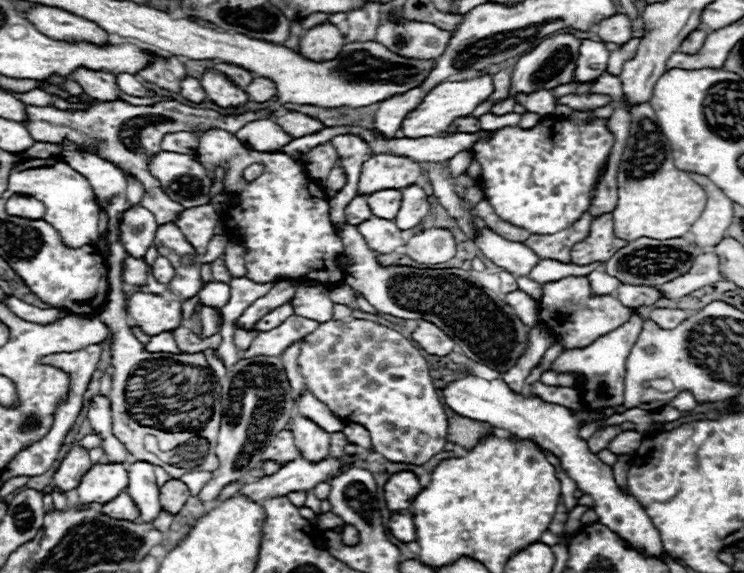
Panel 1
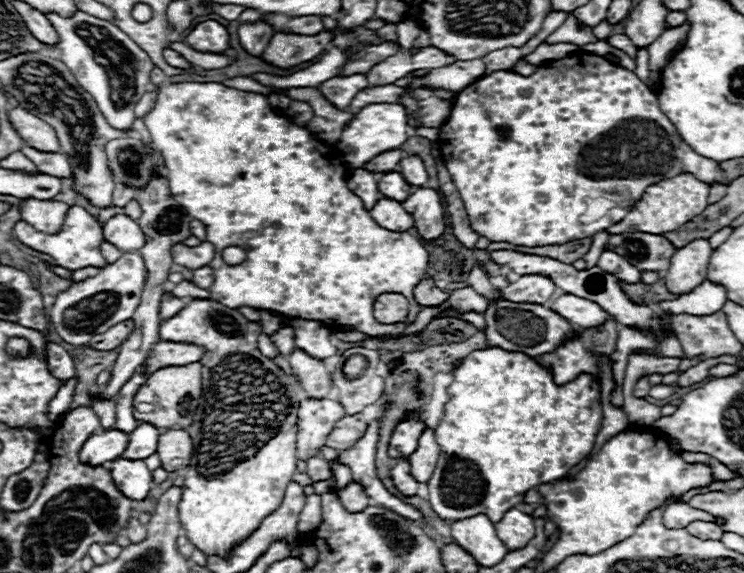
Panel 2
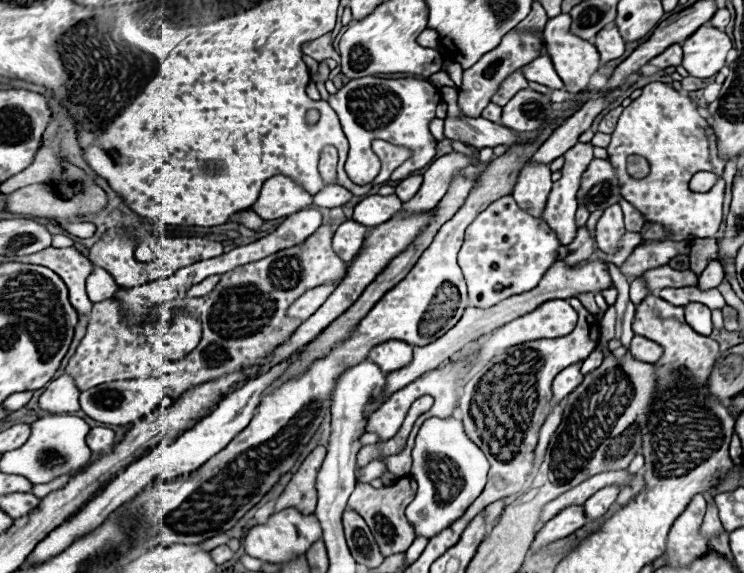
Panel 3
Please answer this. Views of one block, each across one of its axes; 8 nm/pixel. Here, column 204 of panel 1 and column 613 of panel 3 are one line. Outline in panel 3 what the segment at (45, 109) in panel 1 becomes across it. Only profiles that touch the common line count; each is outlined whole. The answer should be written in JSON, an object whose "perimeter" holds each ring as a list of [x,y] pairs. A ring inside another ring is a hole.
{"perimeter":[[[618,106],[618,108],[614,108],[614,110],[610,110],[604,118],[602,118],[602,122],[600,122],[600,126],[598,126],[598,130],[602,130],[602,132],[606,132],[606,134],[612,134],[614,132],[614,126],[616,126],[616,120],[618,120],[618,116],[622,114],[622,106]]]}

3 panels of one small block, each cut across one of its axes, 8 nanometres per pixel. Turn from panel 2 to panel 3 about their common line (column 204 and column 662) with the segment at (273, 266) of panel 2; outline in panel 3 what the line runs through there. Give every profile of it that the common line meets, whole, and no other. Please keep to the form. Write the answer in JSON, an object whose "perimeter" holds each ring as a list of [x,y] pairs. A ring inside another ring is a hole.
{"perimeter":[[[652,82],[652,84],[644,86],[642,96],[636,98],[628,108],[624,108],[624,112],[618,118],[616,130],[612,132],[612,140],[608,146],[608,154],[610,154],[610,162],[614,166],[614,172],[618,176],[618,182],[622,182],[620,194],[644,216],[646,222],[662,224],[664,230],[670,234],[670,236],[666,236],[666,240],[682,242],[682,240],[690,240],[690,238],[714,238],[720,222],[724,220],[722,206],[724,206],[726,182],[722,178],[708,192],[692,192],[688,188],[688,182],[696,172],[715,168],[715,172],[720,174],[725,168],[725,164],[721,164],[722,160],[718,155],[716,137],[709,136],[709,140],[710,142],[708,142],[708,134],[706,134],[706,120],[698,114],[696,104],[688,96],[682,96],[678,90],[674,90],[672,86],[662,84],[662,82]],[[630,154],[644,156],[650,162],[650,174],[646,178],[634,180],[626,174],[626,158]]]}

